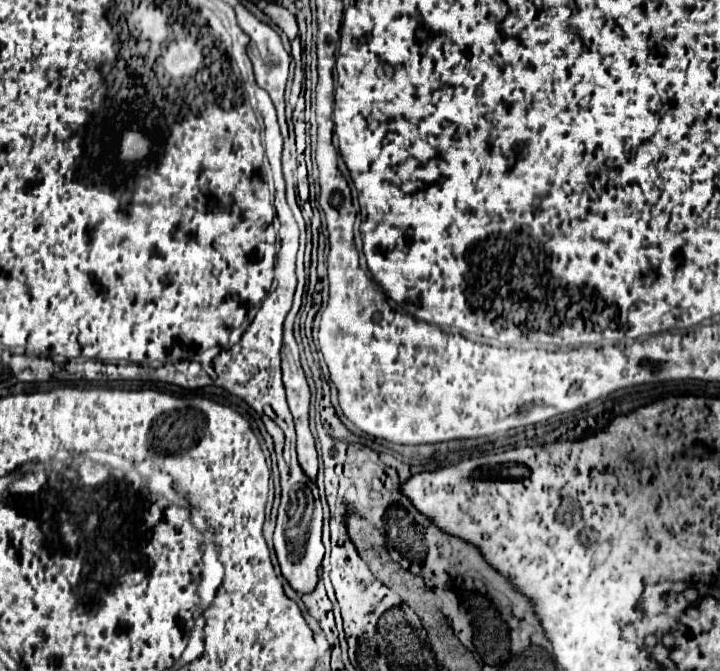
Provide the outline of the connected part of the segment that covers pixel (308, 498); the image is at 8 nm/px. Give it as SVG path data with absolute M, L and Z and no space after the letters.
M293 453L291 455L291 461L285 461L285 457L281 455L281 459L277 459L277 467L279 467L279 473L281 473L281 505L279 505L279 515L277 515L277 527L275 527L275 533L273 533L273 545L275 545L275 553L277 553L277 559L279 559L279 565L281 565L281 573L283 577L291 583L291 587L297 591L297 593L309 593L315 589L317 585L317 569L321 565L321 559L323 559L323 543L321 543L321 529L323 529L323 507L321 507L321 501L319 501L319 489L315 485L313 479L309 479L301 467L297 465L297 455Z

